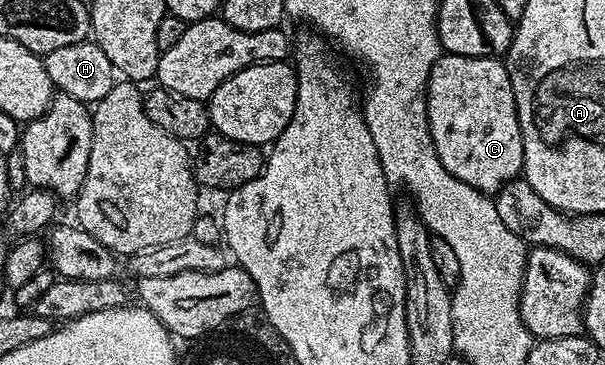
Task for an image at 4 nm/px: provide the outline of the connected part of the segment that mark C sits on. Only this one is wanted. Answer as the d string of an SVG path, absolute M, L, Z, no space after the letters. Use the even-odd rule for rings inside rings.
M439 54L426 82L426 120L444 169L448 169L452 177L464 181L464 185L472 185L483 193L496 193L504 184L522 175L524 141L505 62L494 57Z

